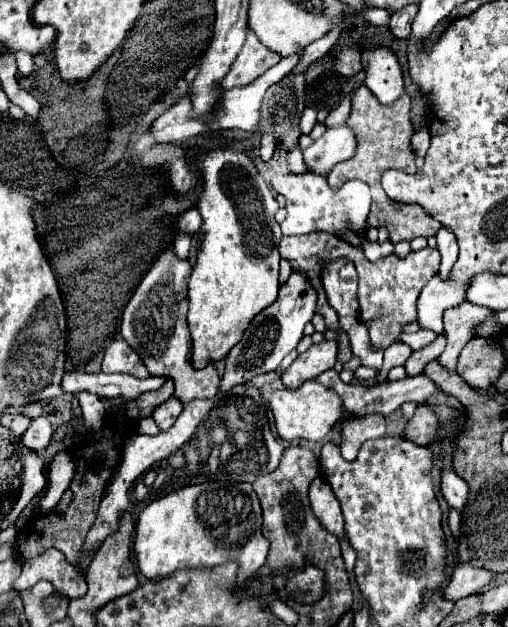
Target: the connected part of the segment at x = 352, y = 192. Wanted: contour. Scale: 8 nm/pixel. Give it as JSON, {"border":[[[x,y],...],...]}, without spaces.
{"border":[[[287,175],[287,177],[271,177],[271,187],[275,193],[281,193],[287,199],[287,219],[281,223],[283,235],[303,235],[313,231],[325,231],[331,235],[341,235],[343,231],[353,231],[357,235],[367,229],[367,215],[371,197],[367,197],[369,187],[363,181],[351,181],[335,191],[329,187],[325,177],[317,175]]]}

